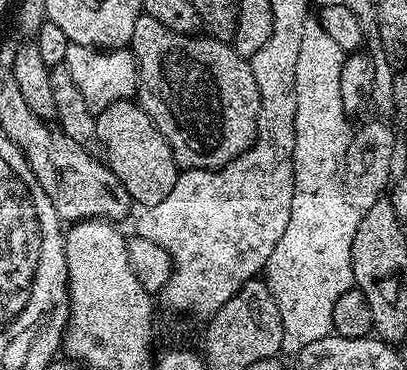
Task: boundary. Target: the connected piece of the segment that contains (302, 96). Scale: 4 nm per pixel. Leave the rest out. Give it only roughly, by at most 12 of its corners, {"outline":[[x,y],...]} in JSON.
{"outline":[[301,33],[293,213],[265,282],[283,351],[332,334],[355,286],[345,52]]}

